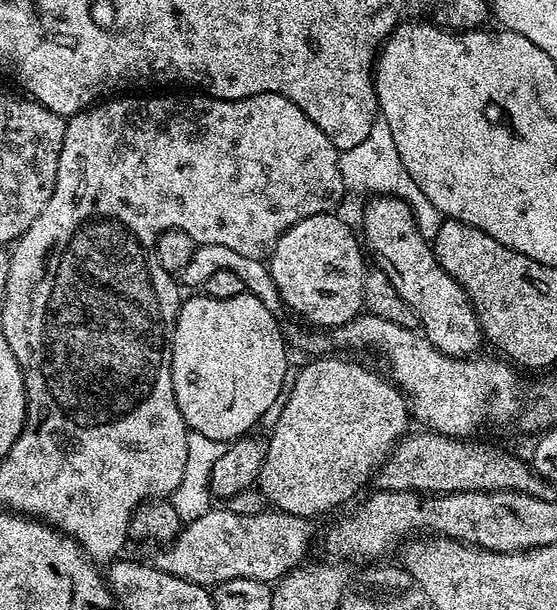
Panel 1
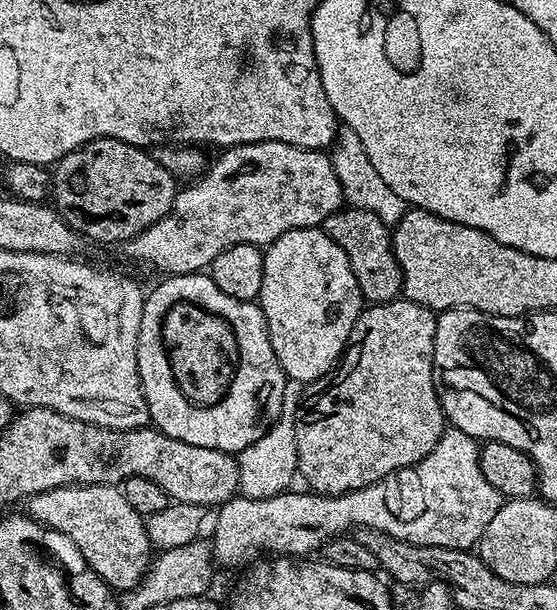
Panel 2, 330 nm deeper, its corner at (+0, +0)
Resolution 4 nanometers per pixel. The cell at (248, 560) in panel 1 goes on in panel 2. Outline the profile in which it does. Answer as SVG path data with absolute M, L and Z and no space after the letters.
M71 484L69 488L55 488L49 492L43 492L32 497L26 504L27 515L33 520L40 521L47 528L58 530L82 550L82 558L102 578L109 588L123 594L131 588L138 586L154 559L154 549L148 537L148 525L145 517L139 516L126 502L123 491L119 487L110 484Z

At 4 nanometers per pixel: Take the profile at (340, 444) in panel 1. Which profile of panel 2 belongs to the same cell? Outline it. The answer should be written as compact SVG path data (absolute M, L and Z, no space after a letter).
M403 298L365 307L360 313L354 330L350 330L348 347L340 358L340 380L325 383L320 396L294 412L296 467L311 491L321 496L341 496L362 490L391 472L418 463L438 446L446 421L436 393L436 373L432 370L436 317L432 309Z

